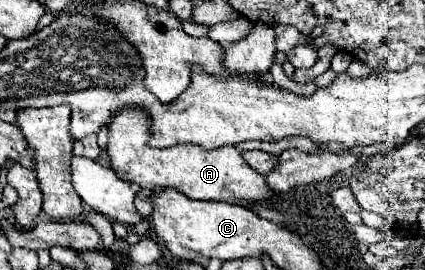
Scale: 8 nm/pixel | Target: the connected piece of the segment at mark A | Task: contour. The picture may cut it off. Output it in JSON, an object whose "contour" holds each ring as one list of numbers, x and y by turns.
{"contour":[[127,108,115,114,115,118,109,124,109,146,107,154,111,158,113,170,119,174,119,178,127,182,135,182,141,188,177,188,185,196,193,200,229,200,237,204,271,204,271,190,265,182,265,176,255,172,243,156,233,148,233,146,221,146,213,150,203,150,201,146,191,146,191,144,177,144,171,148,151,148,149,142,149,118,141,108]]}

